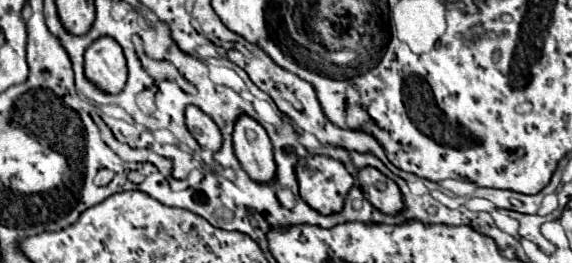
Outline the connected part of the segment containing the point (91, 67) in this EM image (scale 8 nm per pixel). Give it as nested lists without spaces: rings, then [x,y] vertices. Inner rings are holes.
[[[101,37],[85,51],[85,77],[105,93],[121,93],[127,65],[121,47],[111,37]]]

